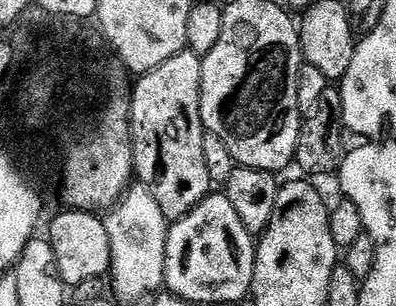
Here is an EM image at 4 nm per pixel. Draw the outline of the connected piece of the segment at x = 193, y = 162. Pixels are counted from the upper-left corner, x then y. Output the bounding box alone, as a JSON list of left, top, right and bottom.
[129,48,212,220]

